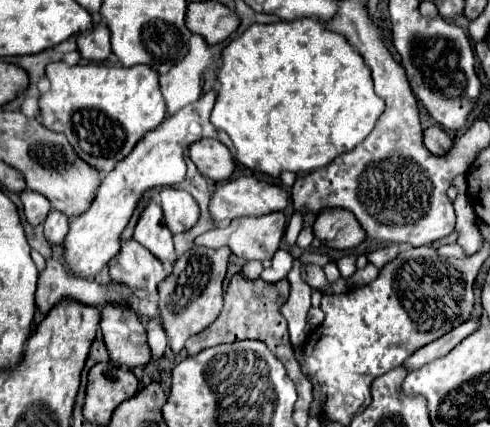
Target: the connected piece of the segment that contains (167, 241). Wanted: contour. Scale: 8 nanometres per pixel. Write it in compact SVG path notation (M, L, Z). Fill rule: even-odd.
M151 198L145 210L141 212L133 238L139 244L143 244L147 250L151 250L159 260L169 260L171 264L177 260L177 254L173 248L173 234L165 226L161 206L155 198Z

